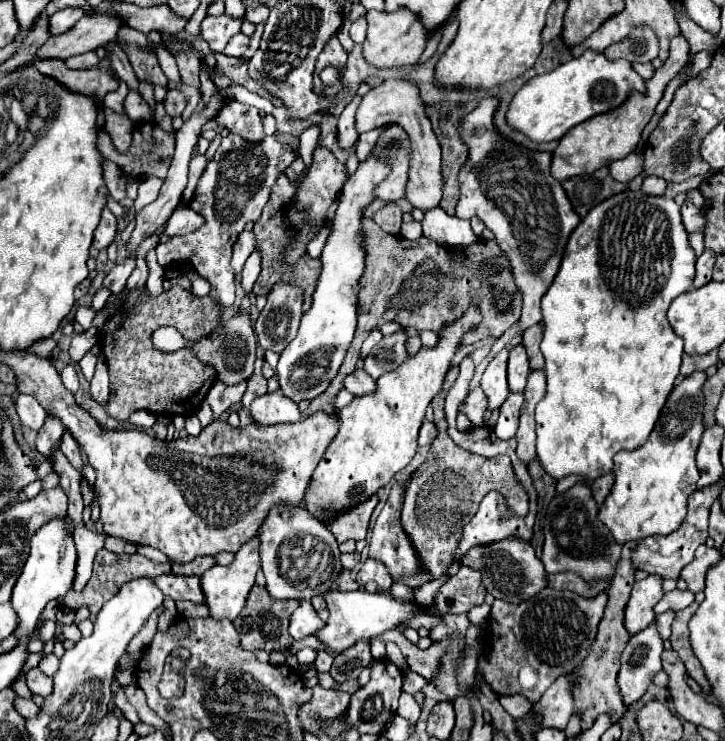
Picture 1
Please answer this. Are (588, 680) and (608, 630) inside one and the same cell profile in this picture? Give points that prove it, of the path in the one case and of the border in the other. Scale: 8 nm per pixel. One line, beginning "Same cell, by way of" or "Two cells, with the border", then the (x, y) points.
Same cell, by way of (614, 638)

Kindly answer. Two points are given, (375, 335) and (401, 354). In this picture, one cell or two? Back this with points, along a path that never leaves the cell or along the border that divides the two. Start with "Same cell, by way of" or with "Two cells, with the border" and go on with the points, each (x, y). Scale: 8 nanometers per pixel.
Two cells, with the border (364, 358), (373, 350), (373, 347), (375, 347), (375, 345), (377, 345), (377, 343), (379, 343), (379, 341), (381, 341), (381, 339), (384, 337)

